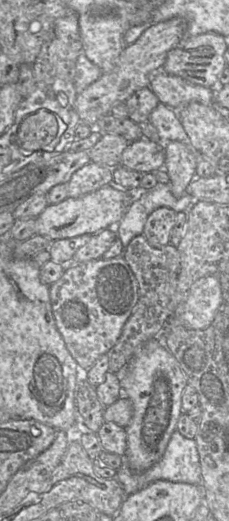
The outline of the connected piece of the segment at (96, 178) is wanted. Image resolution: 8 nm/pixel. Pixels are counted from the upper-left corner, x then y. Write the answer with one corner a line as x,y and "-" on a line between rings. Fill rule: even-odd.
91,161
72,175
67,196
77,198
112,183
113,169

